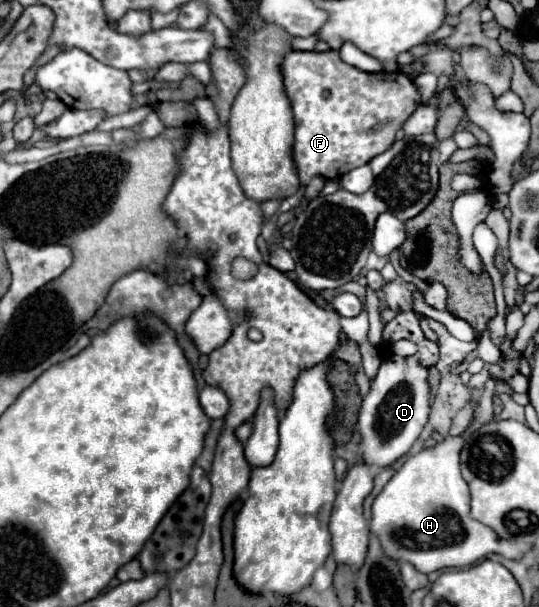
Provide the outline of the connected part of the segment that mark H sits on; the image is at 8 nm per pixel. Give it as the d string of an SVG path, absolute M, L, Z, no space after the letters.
M489 376L485 387L486 398L479 400L474 421L466 432L461 436L447 436L445 440L437 442L435 446L425 448L415 456L409 456L405 460L405 464L385 484L381 494L375 498L369 530L377 536L381 548L385 548L385 554L393 556L393 560L405 560L405 562L413 564L413 568L417 568L419 572L429 574L429 572L435 572L435 570L441 570L441 568L473 566L473 564L485 560L487 554L501 554L501 556L511 558L511 560L523 558L523 550L513 546L509 540L503 540L489 526L485 526L485 524L481 524L481 522L477 522L469 516L469 486L463 480L461 470L459 470L461 448L474 432L483 425L490 423L494 418L493 396L495 388L496 381L492 376Z

